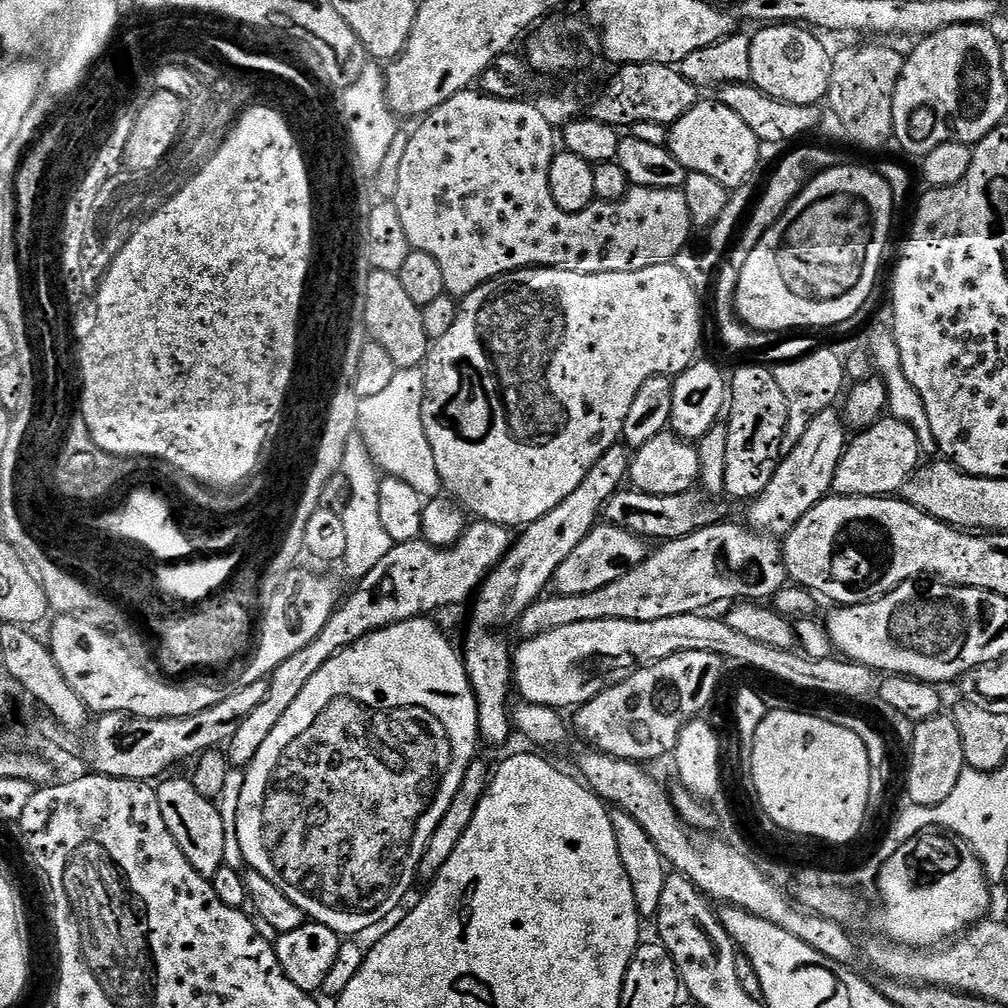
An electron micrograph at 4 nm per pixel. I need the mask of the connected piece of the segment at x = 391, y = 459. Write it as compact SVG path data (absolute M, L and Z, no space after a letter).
M402 368L379 394L361 400L358 406L356 432L366 442L372 460L385 477L406 482L421 498L441 495L438 466L434 466L434 450L426 442L422 426L422 398L424 397L424 369Z

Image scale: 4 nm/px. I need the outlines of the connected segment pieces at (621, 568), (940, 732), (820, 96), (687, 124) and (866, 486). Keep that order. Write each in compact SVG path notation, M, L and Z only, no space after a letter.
M601 522L590 530L590 534L586 534L586 538L582 538L582 542L578 542L578 546L574 546L570 558L558 566L554 579L555 591L561 596L577 596L602 590L602 586L618 582L618 578L637 568L650 554L647 546L641 537L635 536L630 530Z
M941 714L915 725L912 732L912 757L908 760L908 800L918 806L938 806L950 798L958 778L962 778L964 755L962 737L951 715Z
M773 24L761 27L757 32L760 33L752 36L750 46L751 83L770 94L770 98L778 98L794 106L819 105L830 90L833 57L831 51L824 49L823 42L819 40L821 37L798 24Z
M701 99L682 118L678 118L668 128L668 149L682 162L689 172L706 174L717 182L722 182L729 190L740 188L752 176L752 171L760 164L762 145L754 130L715 99Z
M881 418L870 427L857 431L842 454L842 462L838 462L838 470L834 470L832 492L838 496L887 496L899 493L904 483L912 477L912 473L921 467L922 453L918 434L906 422Z

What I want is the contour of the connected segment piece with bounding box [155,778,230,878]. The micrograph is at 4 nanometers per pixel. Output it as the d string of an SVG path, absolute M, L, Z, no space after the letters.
M164 778L155 785L158 798L158 810L162 810L162 818L166 826L178 842L178 850L186 854L186 862L198 870L203 876L213 876L219 868L225 867L224 847L230 844L230 838L226 830L222 830L222 814L219 807L213 801L206 799L192 785L191 779L168 780Z

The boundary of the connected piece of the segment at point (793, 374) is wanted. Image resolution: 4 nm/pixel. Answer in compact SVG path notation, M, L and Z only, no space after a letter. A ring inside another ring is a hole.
M831 347L819 348L809 356L802 357L801 360L775 365L774 371L778 386L782 386L782 394L786 394L788 425L784 431L783 451L789 452L794 450L794 446L798 446L802 434L806 434L806 426L810 426L810 422L814 422L814 418L818 418L822 410L833 407L841 399L845 391L846 360ZM840 391L842 391L841 396Z

